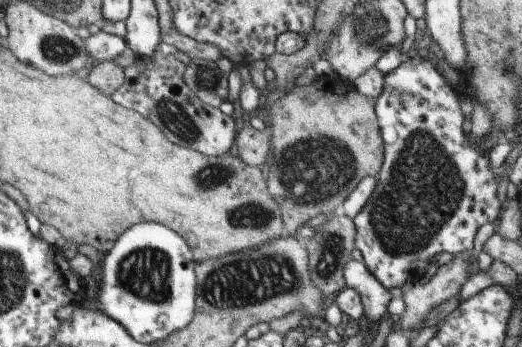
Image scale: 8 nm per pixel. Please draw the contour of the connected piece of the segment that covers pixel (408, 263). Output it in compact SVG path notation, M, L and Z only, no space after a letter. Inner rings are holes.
M408 58L405 63L388 72L383 77L381 94L376 98L377 116L376 119L381 119L381 134L385 135L385 167L380 167L381 175L376 176L376 187L371 195L371 198L363 205L363 208L357 216L352 219L354 224L354 247L361 252L363 263L370 275L382 285L385 290L401 287L405 283L417 283L421 275L424 273L426 265L433 263L434 255L441 252L449 253L453 256L468 255L473 248L473 240L476 231L481 225L489 222L492 223L499 215L500 203L496 197L497 184L495 183L495 171L488 169L488 153L493 146L503 141L501 134L497 132L487 133L481 139L475 139L476 144L485 149L484 155L479 155L473 148L473 143L464 137L461 131L463 116L457 103L460 87L455 87L447 83L437 69L431 59L411 59Z

